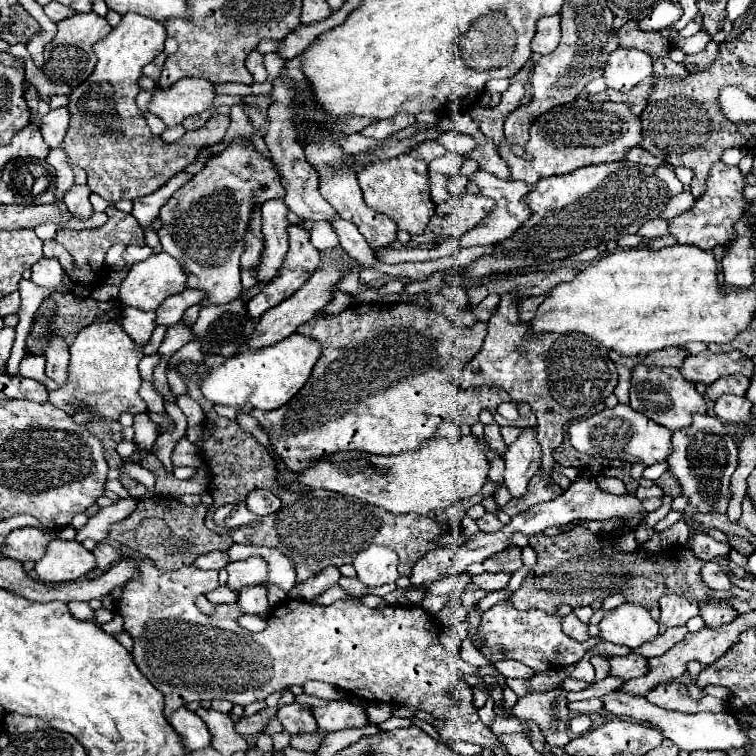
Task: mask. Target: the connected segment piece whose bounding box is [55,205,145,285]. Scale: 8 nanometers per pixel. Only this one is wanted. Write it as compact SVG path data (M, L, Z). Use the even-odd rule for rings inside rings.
M107 207L105 213L109 215L109 221L103 225L103 227L97 227L97 229L89 229L89 231L71 231L67 227L61 227L57 231L57 241L73 255L75 259L75 269L69 271L67 275L77 283L83 283L83 285L93 285L99 277L105 277L105 263L103 263L103 257L107 253L107 249L115 243L123 243L123 245L145 245L143 243L143 227L137 223L137 219L129 213L123 213L119 211L117 207ZM87 267L89 267L89 273L87 273Z

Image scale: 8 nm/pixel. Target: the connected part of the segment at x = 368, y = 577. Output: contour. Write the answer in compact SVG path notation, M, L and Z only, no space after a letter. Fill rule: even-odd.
M371 545L369 549L361 551L353 567L357 571L357 577L367 587L379 587L385 583L395 583L399 577L397 571L397 553L389 547Z

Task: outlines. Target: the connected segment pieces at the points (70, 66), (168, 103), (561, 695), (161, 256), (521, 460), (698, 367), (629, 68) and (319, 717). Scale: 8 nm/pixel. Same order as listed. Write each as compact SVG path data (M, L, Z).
M85 13L85 15L71 15L57 23L57 33L53 41L45 47L45 65L43 73L55 81L55 83L67 83L67 85L81 85L95 69L97 57L93 53L93 45L107 37L111 31L111 25L105 21L105 17L99 17L97 13Z
M181 79L171 87L153 89L149 113L159 117L167 127L183 123L185 117L213 107L213 83L201 79Z
M565 689L527 693L517 699L513 713L521 719L533 719L549 745L563 747L571 741L567 735L569 719L571 719L567 703L569 701Z
M161 251L161 253L153 253L145 261L131 265L127 277L123 279L123 283L119 287L119 299L127 307L135 307L141 311L155 311L161 305L161 301L165 301L167 297L177 295L181 291L185 291L185 273L183 273L181 265L177 265L177 259L173 259L171 255Z
M523 429L517 441L507 449L503 459L505 459L505 485L509 487L513 497L519 497L521 493L525 493L527 483L533 477L533 473L541 467L541 445L537 443L535 429Z
M709 349L699 353L699 355L689 355L685 359L685 365L681 367L681 373L685 379L697 383L711 385L719 377L727 375L745 375L751 377L755 371L755 365L751 359L743 357L739 351L729 351L729 353L711 353Z
M617 47L603 71L605 83L615 91L629 91L647 77L653 77L653 59L637 49Z
M331 701L327 707L313 707L315 721L321 731L333 733L351 727L365 727L369 723L365 707L349 701Z

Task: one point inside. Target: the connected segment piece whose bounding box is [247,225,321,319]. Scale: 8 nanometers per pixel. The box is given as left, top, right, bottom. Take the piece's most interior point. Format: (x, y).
(302, 260)

